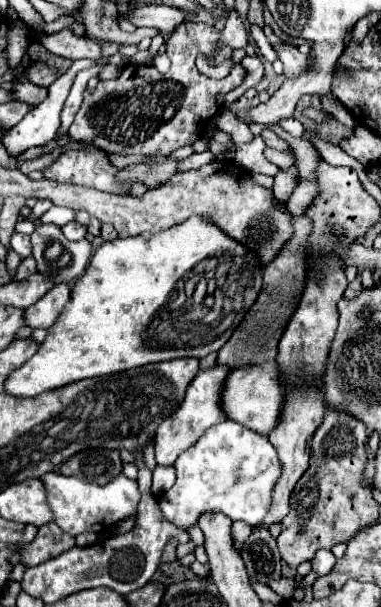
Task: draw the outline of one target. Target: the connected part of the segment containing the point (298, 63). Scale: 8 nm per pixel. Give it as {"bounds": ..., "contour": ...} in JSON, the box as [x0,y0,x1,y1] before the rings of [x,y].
{"bounds":[264,27,308,77],"contour":[[[264,27],[264,33],[266,33],[266,37],[270,39],[270,43],[278,49],[278,53],[280,53],[280,61],[284,63],[284,75],[286,75],[286,77],[300,75],[302,71],[306,71],[308,55],[302,55],[296,47],[284,45],[284,43],[282,43],[274,33],[272,33],[270,27]]]}

